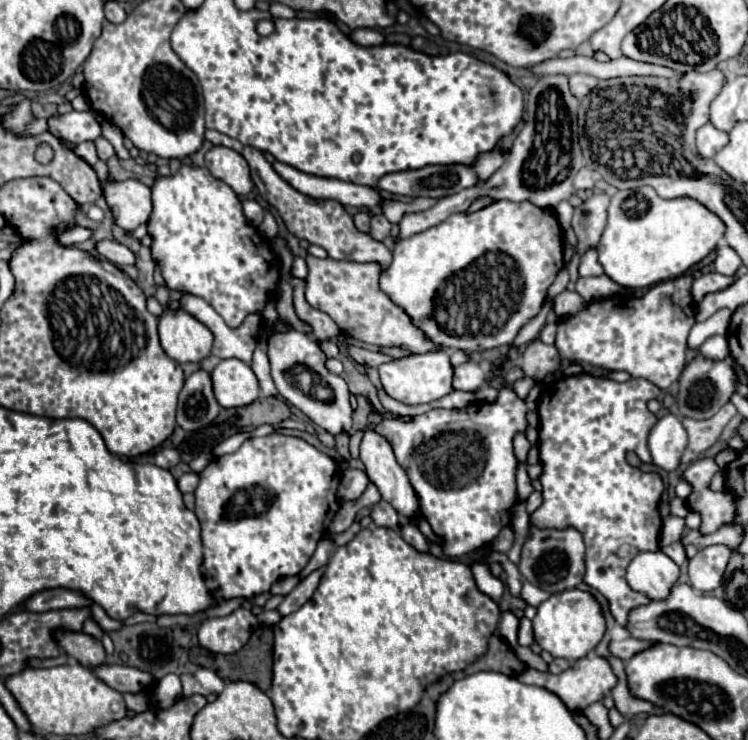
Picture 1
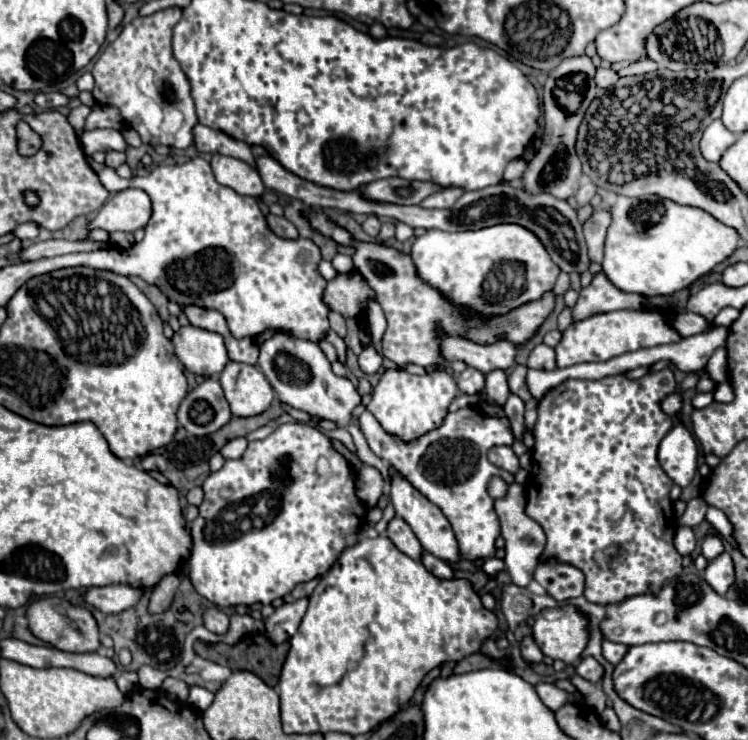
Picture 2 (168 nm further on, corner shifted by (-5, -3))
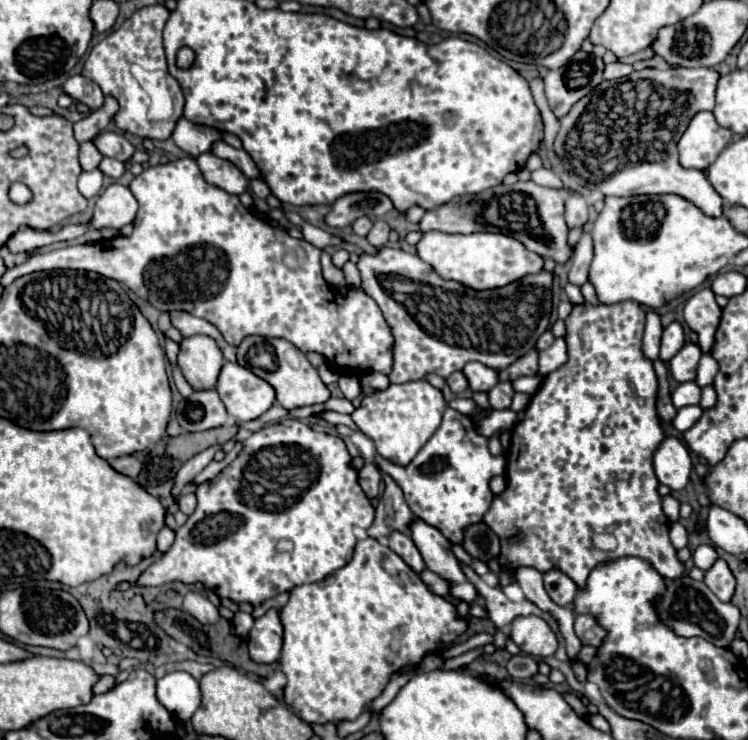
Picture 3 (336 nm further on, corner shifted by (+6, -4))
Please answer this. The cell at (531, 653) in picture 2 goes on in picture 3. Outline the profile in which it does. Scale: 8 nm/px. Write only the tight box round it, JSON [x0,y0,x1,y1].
[506,653,538,681]

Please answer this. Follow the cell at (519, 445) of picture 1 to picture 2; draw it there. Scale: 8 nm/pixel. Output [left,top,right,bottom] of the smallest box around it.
[503,394,525,440]

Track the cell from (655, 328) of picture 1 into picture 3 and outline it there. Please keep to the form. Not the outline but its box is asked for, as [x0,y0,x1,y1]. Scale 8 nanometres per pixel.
[538,339,566,377]

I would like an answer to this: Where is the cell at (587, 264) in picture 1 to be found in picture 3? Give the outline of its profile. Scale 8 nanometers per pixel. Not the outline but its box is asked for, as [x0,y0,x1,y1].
[484,301,684,587]

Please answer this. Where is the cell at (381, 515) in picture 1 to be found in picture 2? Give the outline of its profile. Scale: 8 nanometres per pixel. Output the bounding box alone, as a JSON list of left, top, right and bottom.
[387,516,423,560]

